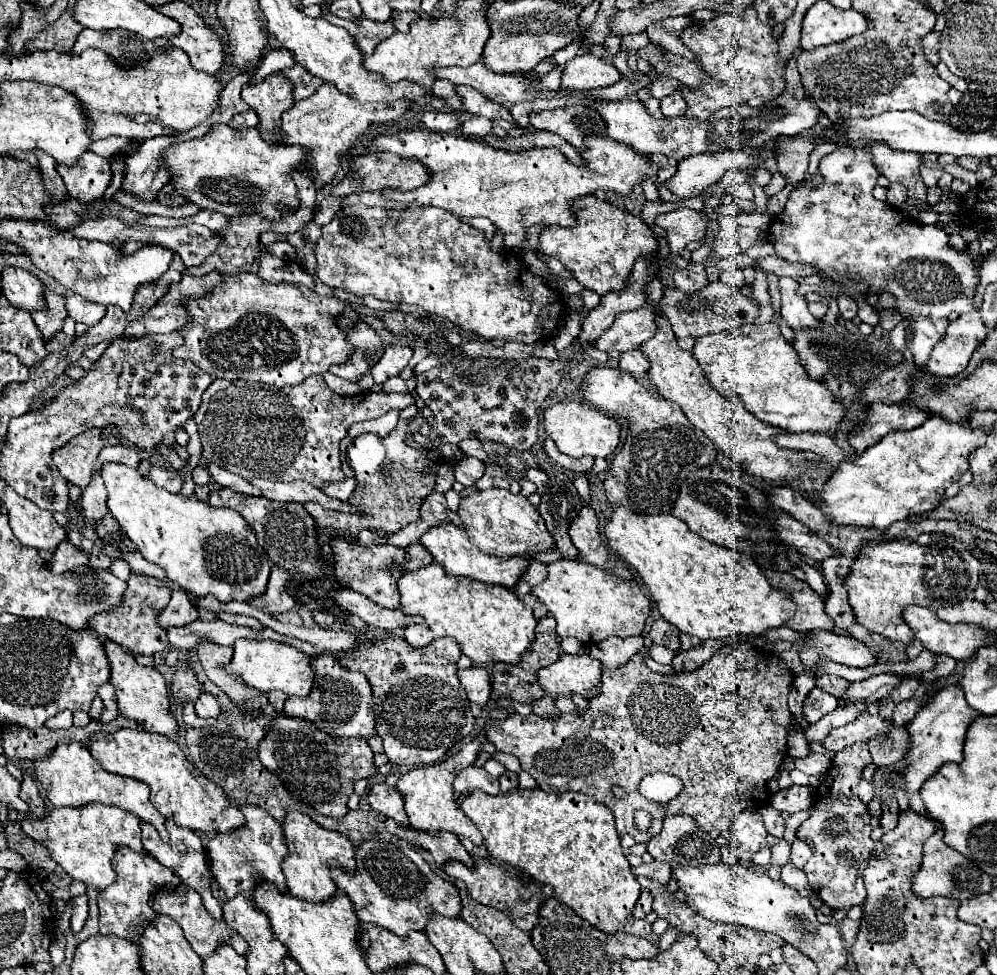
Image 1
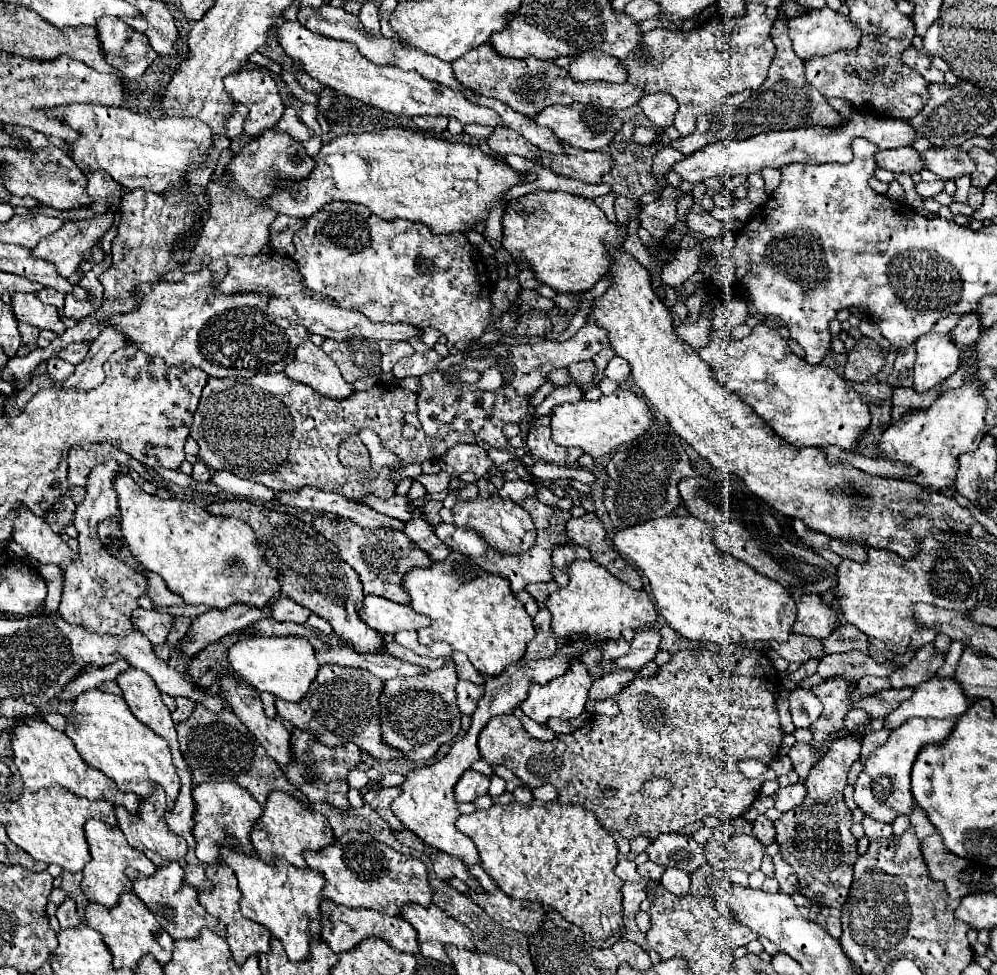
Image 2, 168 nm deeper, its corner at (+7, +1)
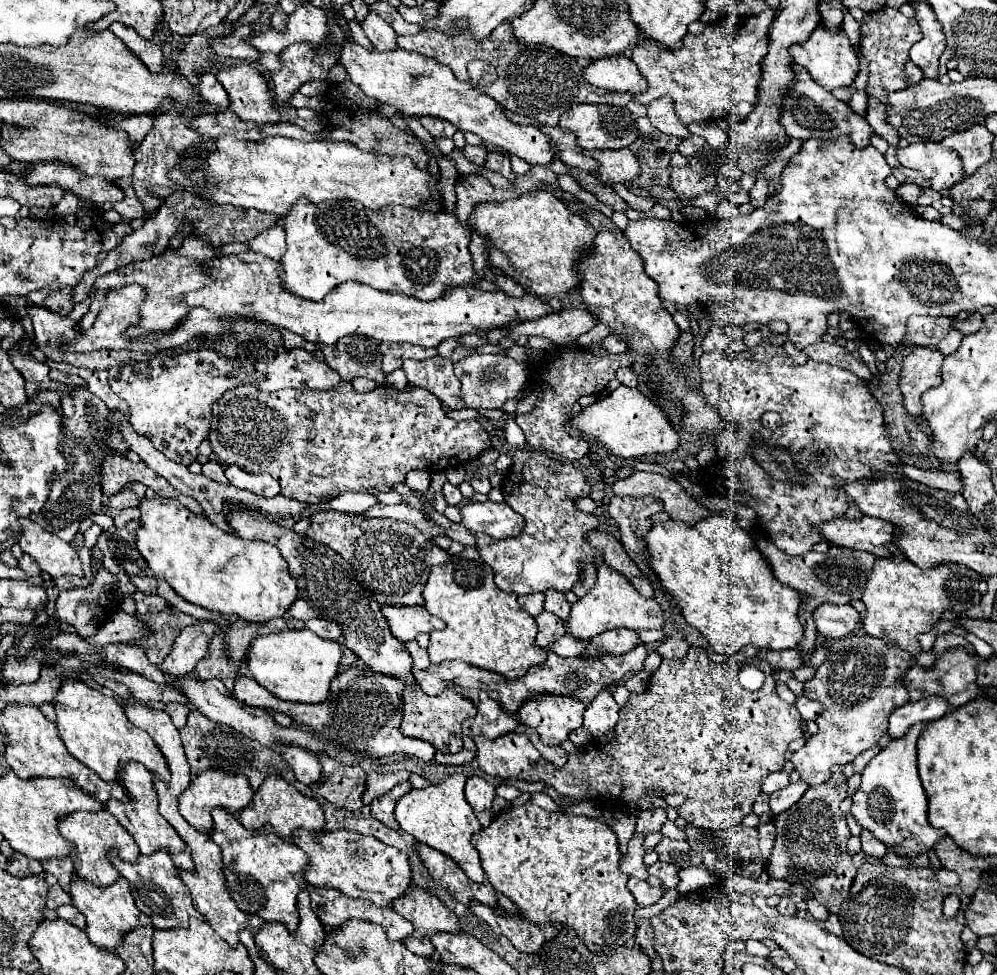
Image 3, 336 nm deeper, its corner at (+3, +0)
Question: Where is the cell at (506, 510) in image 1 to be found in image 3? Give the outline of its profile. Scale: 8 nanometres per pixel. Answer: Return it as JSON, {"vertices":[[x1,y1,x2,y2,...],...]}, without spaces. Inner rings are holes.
{"vertices":[[475,502,461,508,461,524,471,532,483,532,495,540,519,536,523,530,523,516,511,510,505,502]]}

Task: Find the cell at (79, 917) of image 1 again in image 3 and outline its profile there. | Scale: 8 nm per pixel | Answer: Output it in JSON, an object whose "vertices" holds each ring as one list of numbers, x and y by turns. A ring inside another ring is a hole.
{"vertices":[[71,904,59,906,59,908,57,908,57,914,59,914,61,918,69,920,71,924,75,924,77,928,85,928,85,916,83,916,75,906,71,906]]}

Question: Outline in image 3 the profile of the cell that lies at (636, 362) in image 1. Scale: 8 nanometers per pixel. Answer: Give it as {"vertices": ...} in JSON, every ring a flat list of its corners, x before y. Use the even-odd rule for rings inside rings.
{"vertices":[[619,368,617,370,617,380,625,386,637,386,637,374,631,368]]}

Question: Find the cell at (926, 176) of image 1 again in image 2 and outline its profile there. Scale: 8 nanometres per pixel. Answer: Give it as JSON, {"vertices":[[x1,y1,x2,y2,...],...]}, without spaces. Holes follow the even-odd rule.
{"vertices":[[943,147,943,149,929,149,923,153,925,167,937,173,941,179,957,179,959,175,971,175,975,163,969,159,967,153,959,151,957,147]]}

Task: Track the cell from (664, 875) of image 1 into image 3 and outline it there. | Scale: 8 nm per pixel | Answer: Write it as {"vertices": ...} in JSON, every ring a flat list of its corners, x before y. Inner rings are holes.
{"vertices":[[655,862,653,866,649,866,649,874,655,876,655,878,659,878,665,888,675,888,679,884,677,872,679,872,679,868,671,866,667,862]]}

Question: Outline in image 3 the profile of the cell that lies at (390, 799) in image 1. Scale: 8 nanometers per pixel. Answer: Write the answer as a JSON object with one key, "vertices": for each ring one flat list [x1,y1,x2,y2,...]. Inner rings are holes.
{"vertices":[[403,782,403,784,397,784,391,792,387,792,385,796,377,798,371,802,371,816,379,822,383,822,385,826,393,828,393,830,399,830,399,824,393,816,393,810,395,810,395,804,401,796,405,796,407,792,411,790,411,784,409,782]]}

